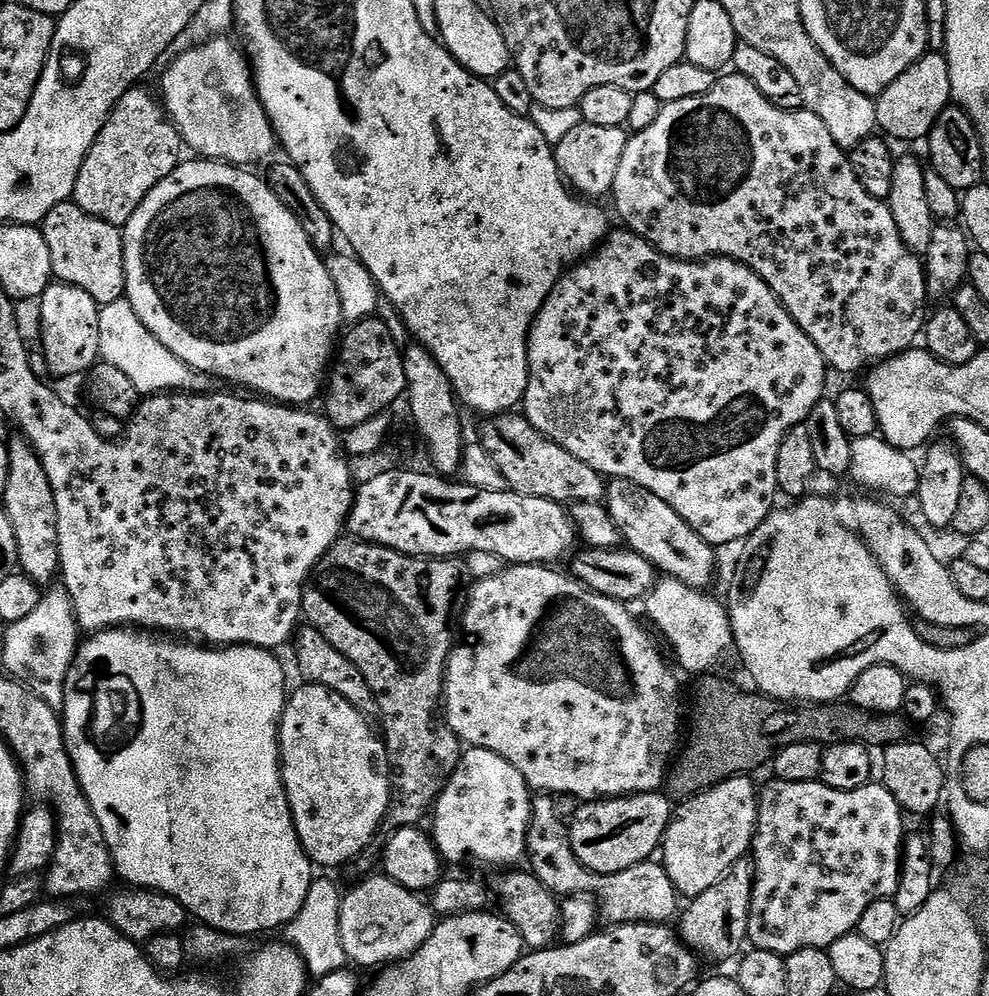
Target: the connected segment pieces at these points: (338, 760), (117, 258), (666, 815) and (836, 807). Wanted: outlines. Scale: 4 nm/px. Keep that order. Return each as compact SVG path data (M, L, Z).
M305 683L304 688L300 688L296 693L287 697L284 706L284 715L281 716L280 726L280 763L282 765L282 775L284 777L284 792L288 796L288 805L292 811L292 822L296 827L296 834L300 839L300 845L304 847L304 853L307 854L313 865L320 866L325 864L326 867L332 868L335 864L344 864L347 860L355 861L357 859L357 850L360 844L366 848L373 843L376 831L380 828L380 823L385 823L389 811L384 808L384 792L392 792L393 788L384 788L384 753L380 752L380 745L376 744L376 740L372 740L372 736L368 736L368 728L364 728L364 720L360 720L360 716L356 716L356 712L352 712L354 705L348 708L350 701L346 704L346 698L340 700L342 694L338 693L332 696L334 689L324 692L326 686L321 684Z
M65 202L50 210L42 221L42 231L50 246L52 275L59 283L81 288L100 306L113 304L125 295L124 237L117 225L86 214L75 202Z
M657 790L581 803L568 829L574 854L581 864L600 876L613 876L651 861L661 847L664 831L674 819L674 804L664 794Z
M776 780L768 789L761 791L758 796L760 813L756 819L756 834L752 838L751 851L756 852L754 859L754 879L752 882L752 906L748 915L748 940L756 948L764 952L773 952L773 957L787 958L798 950L807 948L827 949L843 936L851 936L859 929L862 914L870 906L870 902L886 900L897 895L900 887L902 863L902 836L900 840L900 816L902 809L894 794L883 783L870 782L858 790L838 790L831 788L825 782L786 782Z

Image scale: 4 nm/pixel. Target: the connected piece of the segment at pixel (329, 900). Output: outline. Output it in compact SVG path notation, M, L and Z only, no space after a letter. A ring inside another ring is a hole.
M317 877L312 883L302 910L282 930L285 940L295 947L292 948L301 956L310 972L316 970L315 966L322 968L320 970L323 970L324 974L349 967L350 961L341 938L343 897L343 891L340 892L330 879Z

